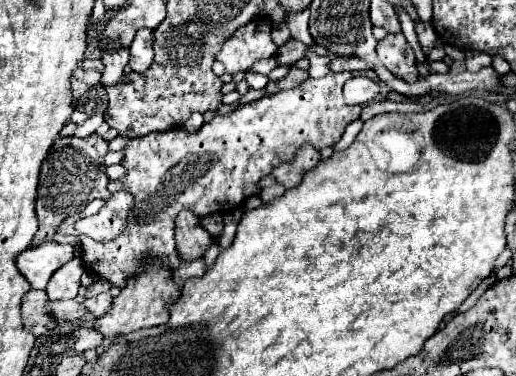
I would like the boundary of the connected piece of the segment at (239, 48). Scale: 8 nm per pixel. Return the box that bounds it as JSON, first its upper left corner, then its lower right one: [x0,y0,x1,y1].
[216,16,278,72]

